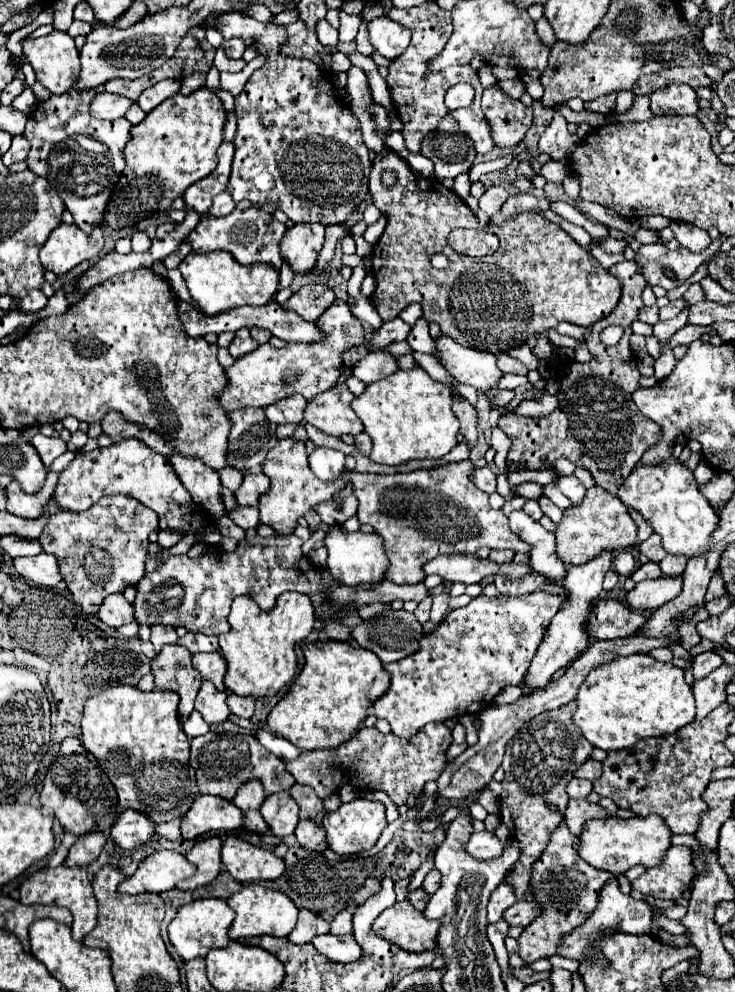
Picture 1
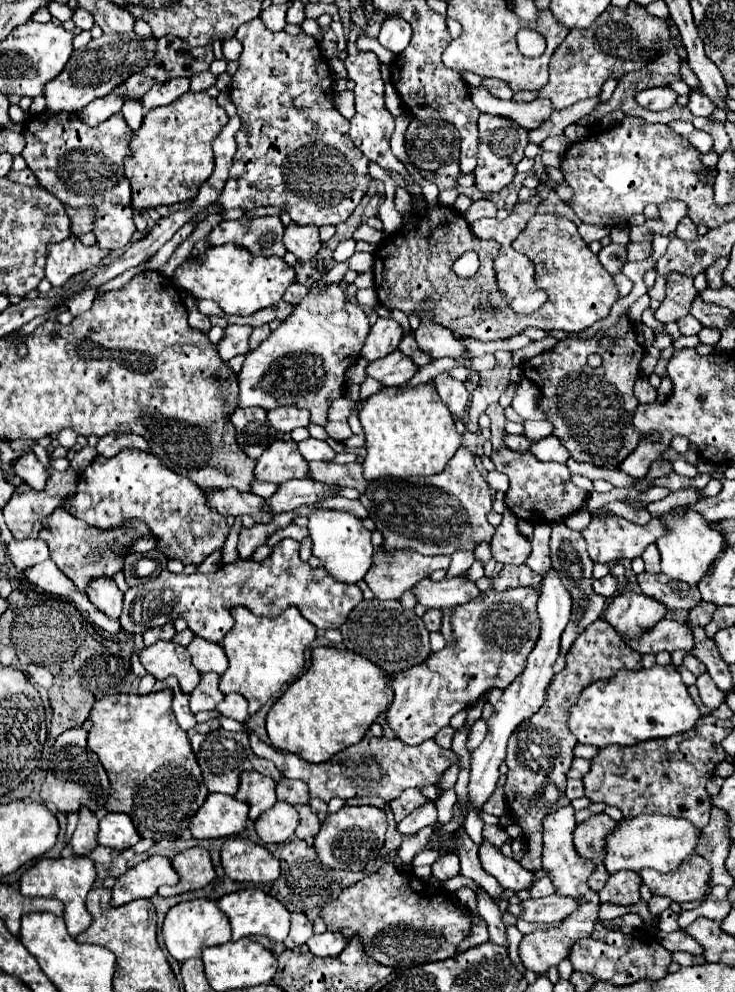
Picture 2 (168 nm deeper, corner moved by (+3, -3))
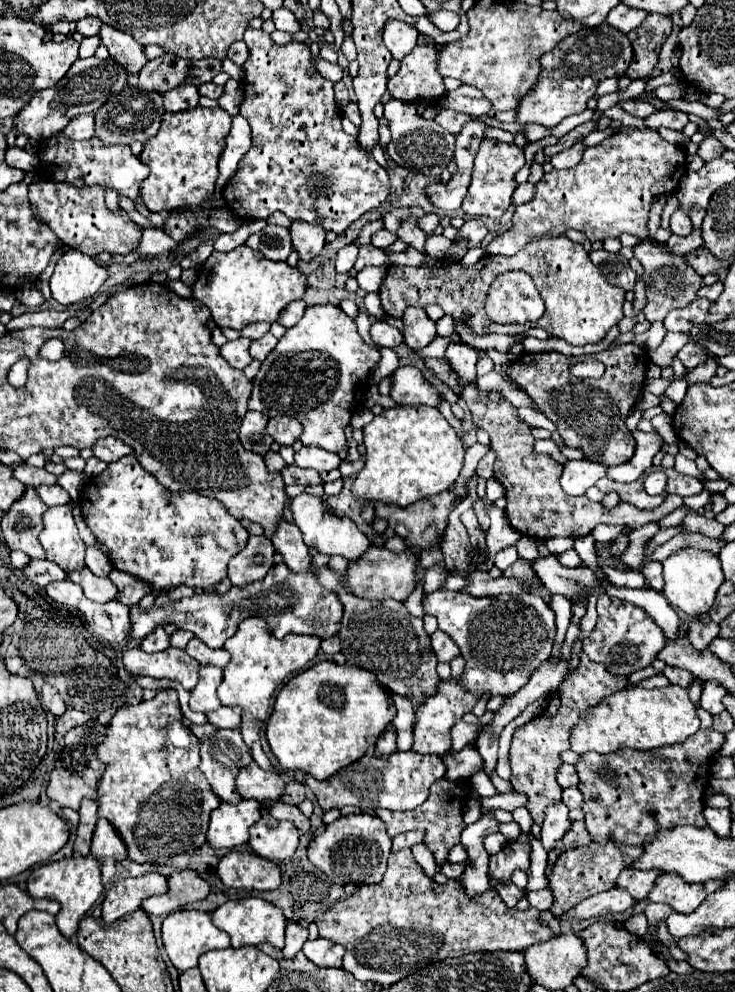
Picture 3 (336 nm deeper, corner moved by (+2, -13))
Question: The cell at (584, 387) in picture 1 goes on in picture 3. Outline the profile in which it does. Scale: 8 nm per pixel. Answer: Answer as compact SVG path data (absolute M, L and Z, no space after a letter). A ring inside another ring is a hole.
M627 343L605 349L591 357L605 365L605 373L599 379L573 377L569 367L576 363L577 357L556 351L523 353L509 365L507 377L511 383L523 387L531 395L547 419L553 423L557 419L557 429L565 445L581 449L585 459L593 459L609 467L621 465L627 463L635 451L635 439L625 427L625 417L631 413L641 395L649 355L645 355L643 347Z

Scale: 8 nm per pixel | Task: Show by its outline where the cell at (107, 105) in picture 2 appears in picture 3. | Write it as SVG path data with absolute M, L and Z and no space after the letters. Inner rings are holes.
M77 115L69 121L69 125L63 129L63 135L69 139L91 139L95 131L95 119L93 115Z

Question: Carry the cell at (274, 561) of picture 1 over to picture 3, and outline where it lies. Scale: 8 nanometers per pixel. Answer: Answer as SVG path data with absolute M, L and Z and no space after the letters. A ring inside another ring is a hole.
M285 563L273 565L265 579L245 585L233 587L225 595L194 594L192 597L182 598L179 603L171 607L149 607L147 611L133 605L133 635L131 639L143 639L153 631L157 625L175 623L179 629L191 631L211 649L221 649L223 643L235 633L237 625L247 617L261 617L269 623L273 635L283 639L289 633L295 635L315 635L315 637L333 637L341 629L341 601L337 595L327 595L321 591L309 575L297 575L285 567Z

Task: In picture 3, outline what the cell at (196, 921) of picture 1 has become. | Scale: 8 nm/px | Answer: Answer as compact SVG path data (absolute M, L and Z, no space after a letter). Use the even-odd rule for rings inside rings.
M183 909L183 911L175 911L175 913L165 917L165 921L163 921L163 945L165 945L165 951L171 959L171 963L179 971L185 971L185 969L197 967L199 955L213 951L213 949L227 949L231 943L229 943L229 935L225 935L221 929L217 929L213 925L209 913Z

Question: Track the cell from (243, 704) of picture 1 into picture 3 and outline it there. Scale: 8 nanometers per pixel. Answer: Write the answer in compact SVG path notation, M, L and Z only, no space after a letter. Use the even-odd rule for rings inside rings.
M219 707L217 711L205 713L205 717L221 729L237 729L241 723L241 707Z

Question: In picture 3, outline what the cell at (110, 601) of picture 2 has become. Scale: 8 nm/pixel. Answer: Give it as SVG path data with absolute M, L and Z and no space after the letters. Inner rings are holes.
M83 567L79 571L71 571L71 581L81 585L85 595L93 601L109 601L109 599L115 599L117 595L117 587L107 579L107 577L97 577L89 571L89 567Z

